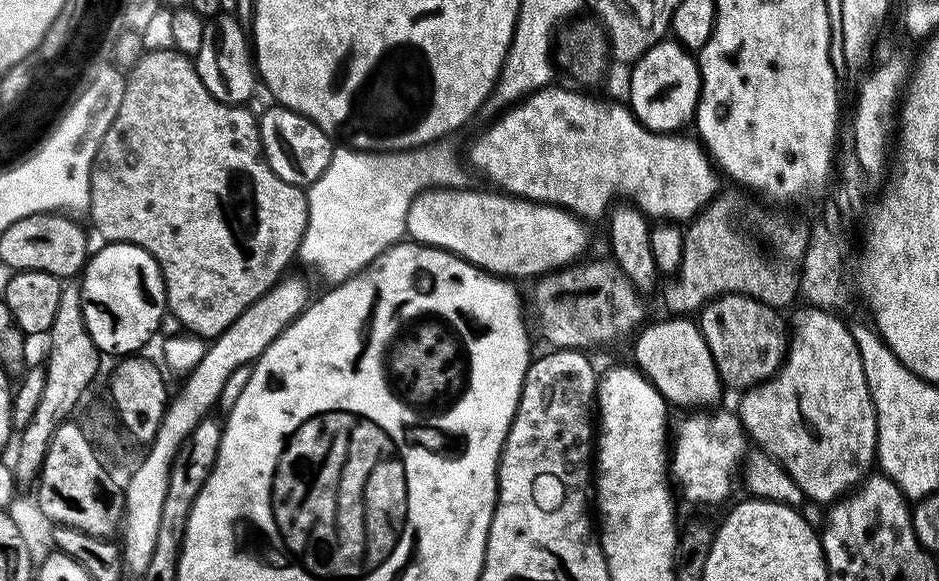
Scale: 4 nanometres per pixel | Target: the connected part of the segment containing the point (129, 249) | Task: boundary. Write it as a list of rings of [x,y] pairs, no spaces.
[[[105,243],[91,253],[90,259],[82,269],[84,281],[79,281],[81,294],[81,310],[84,315],[86,330],[89,332],[93,344],[101,353],[109,352],[113,358],[123,358],[129,354],[136,354],[152,335],[160,331],[160,320],[166,315],[166,301],[164,298],[164,279],[160,273],[158,262],[133,244]]]

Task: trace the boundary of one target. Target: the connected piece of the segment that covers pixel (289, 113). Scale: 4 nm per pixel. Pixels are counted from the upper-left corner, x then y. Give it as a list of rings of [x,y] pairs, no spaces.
[[[283,106],[275,107],[259,113],[260,151],[263,152],[270,170],[274,170],[274,174],[278,174],[282,182],[290,182],[294,186],[307,189],[309,185],[318,182],[318,178],[330,166],[334,141],[324,133],[322,126],[318,126],[300,112]]]

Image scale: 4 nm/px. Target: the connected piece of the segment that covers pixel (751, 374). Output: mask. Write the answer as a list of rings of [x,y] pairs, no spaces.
[[[746,295],[713,297],[701,307],[696,322],[725,387],[747,390],[775,376],[785,359],[788,345],[787,333],[784,334],[778,316],[775,309]]]

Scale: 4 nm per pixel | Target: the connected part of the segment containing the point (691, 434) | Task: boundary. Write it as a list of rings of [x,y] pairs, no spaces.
[[[692,410],[681,418],[680,421],[675,421],[674,424],[674,435],[670,440],[670,476],[674,481],[675,487],[689,500],[692,504],[720,504],[728,495],[732,492],[732,471],[741,467],[742,461],[745,459],[746,451],[744,452],[744,444],[746,445],[746,433],[744,427],[740,424],[739,415],[735,411],[732,412],[714,412],[716,410]]]

